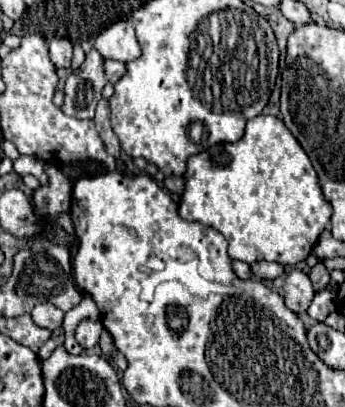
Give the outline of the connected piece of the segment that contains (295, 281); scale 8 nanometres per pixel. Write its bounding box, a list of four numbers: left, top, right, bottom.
[283,269,315,313]

